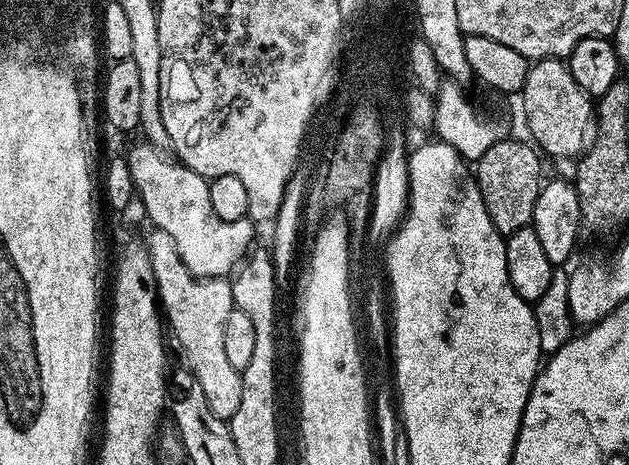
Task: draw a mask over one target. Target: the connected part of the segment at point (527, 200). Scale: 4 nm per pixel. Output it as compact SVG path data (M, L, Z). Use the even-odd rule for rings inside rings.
M513 137L503 138L486 150L485 155L473 167L475 180L479 182L481 197L485 201L485 209L489 209L493 225L504 237L517 233L517 229L530 224L539 190L545 182L544 160L540 152L530 142L527 143Z

